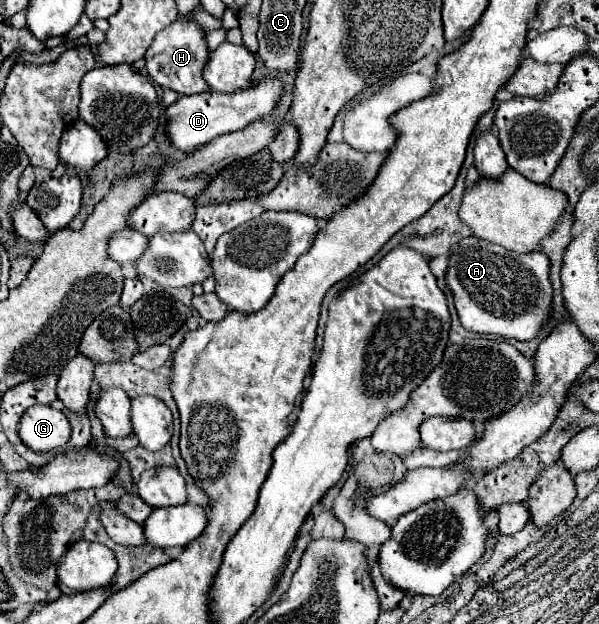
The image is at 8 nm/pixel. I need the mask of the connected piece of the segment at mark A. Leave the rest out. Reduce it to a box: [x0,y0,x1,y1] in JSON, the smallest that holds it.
[446,235,552,341]

